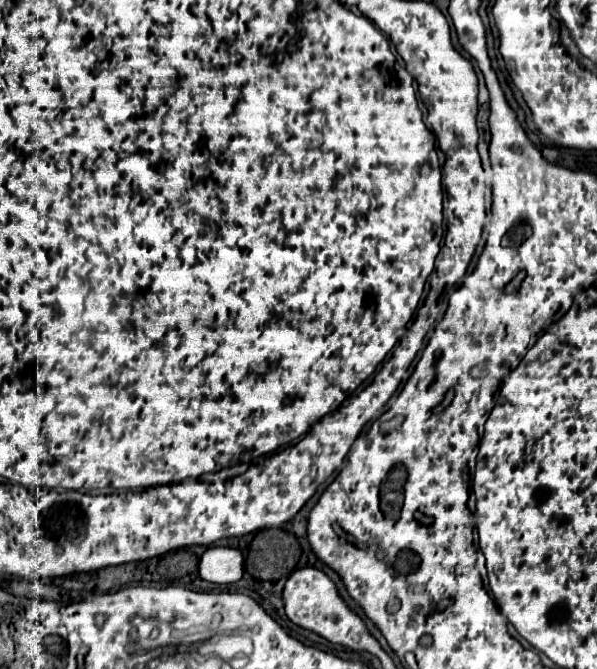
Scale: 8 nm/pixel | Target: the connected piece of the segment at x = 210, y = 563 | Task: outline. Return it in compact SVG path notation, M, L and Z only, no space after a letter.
M211 547L201 557L199 575L211 583L234 583L242 578L244 563L245 559L239 549Z

